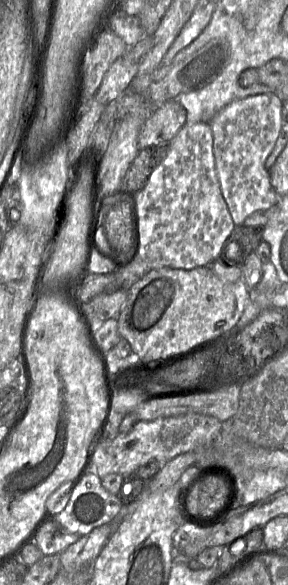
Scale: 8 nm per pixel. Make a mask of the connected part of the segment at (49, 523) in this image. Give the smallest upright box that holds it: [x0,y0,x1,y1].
[29,516,79,556]

